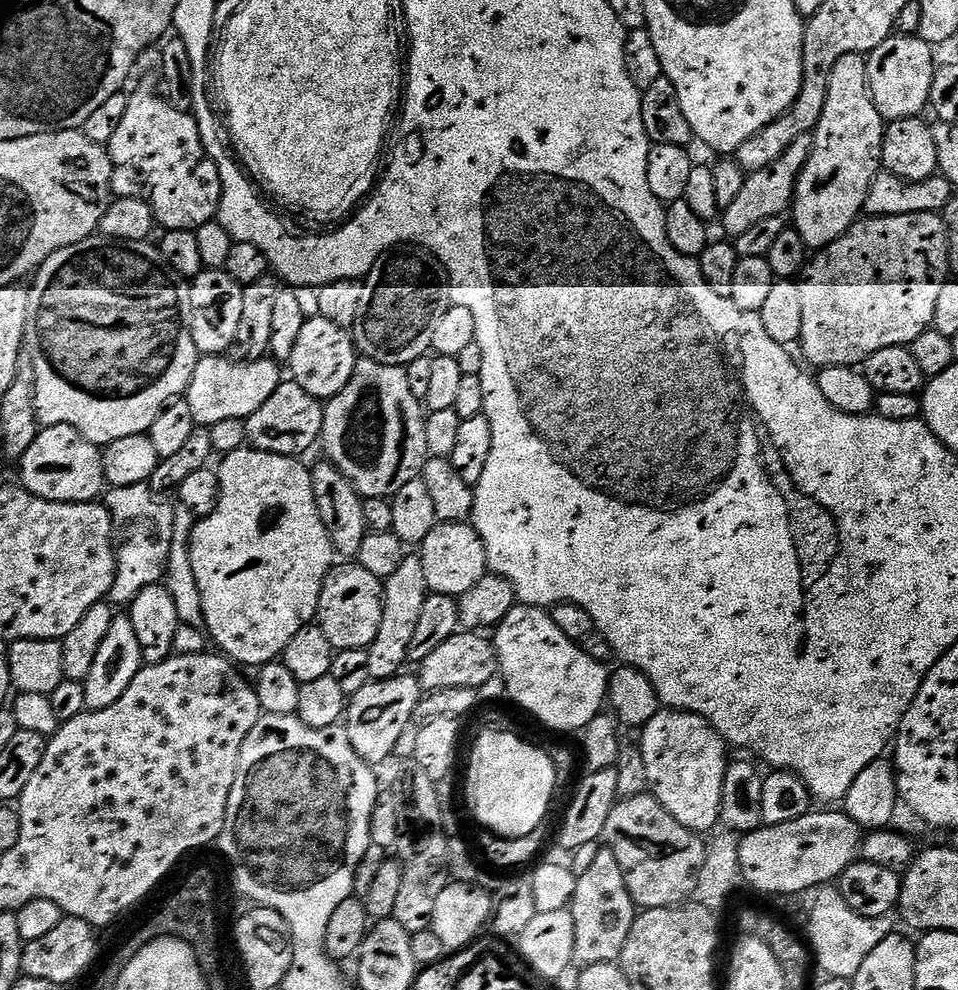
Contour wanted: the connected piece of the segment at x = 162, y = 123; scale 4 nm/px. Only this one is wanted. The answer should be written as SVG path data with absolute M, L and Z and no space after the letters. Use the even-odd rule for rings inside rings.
M140 92L129 98L120 123L106 143L106 151L112 163L113 193L146 202L161 229L195 230L217 219L220 211L218 166L202 146L200 127L192 112L178 110L163 95ZM176 154L180 154L180 186L176 184Z

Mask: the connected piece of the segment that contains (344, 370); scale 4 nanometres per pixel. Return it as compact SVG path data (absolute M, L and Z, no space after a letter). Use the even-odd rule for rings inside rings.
M316 314L313 320L312 317L305 319L302 331L298 334L298 342L294 342L294 354L290 354L286 364L292 367L291 379L302 386L306 394L327 402L339 394L346 382L350 382L357 359L356 341L351 331Z

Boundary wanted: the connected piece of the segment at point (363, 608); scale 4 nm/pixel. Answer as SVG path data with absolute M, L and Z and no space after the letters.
M348 562L345 568L333 567L324 580L318 602L318 626L326 634L333 649L363 649L372 645L382 626L384 584L359 563Z

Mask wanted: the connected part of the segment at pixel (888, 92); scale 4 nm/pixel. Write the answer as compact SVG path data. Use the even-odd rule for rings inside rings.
M919 35L889 36L882 46L867 53L868 89L872 91L872 101L878 114L885 120L905 120L911 116L919 117L920 112L929 107L930 86L934 82L934 74L938 67L938 60L932 57L933 45L921 40Z

